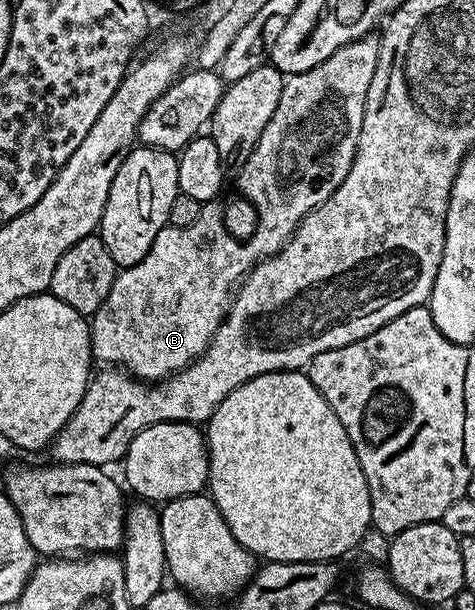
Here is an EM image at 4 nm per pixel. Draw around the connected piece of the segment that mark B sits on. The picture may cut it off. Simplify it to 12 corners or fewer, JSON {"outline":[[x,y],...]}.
{"outline":[[379,37],[282,88],[239,193],[164,226],[91,315],[92,356],[184,370],[234,287],[346,180]]}

